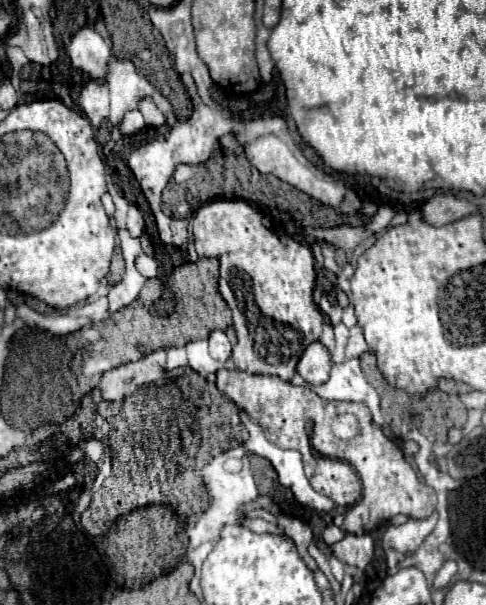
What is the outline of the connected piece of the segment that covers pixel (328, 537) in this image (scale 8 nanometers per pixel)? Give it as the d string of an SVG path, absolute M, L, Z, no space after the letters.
M330 523L323 531L323 540L328 546L340 541L344 536L345 532L333 523Z

